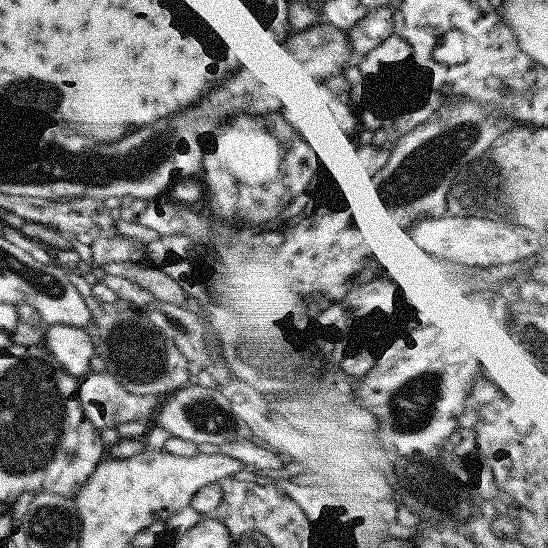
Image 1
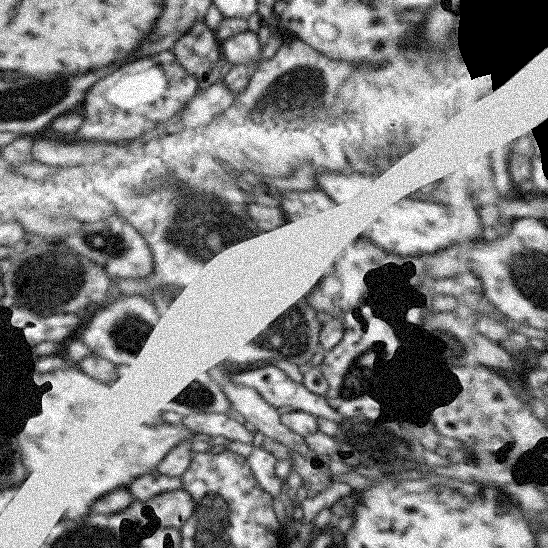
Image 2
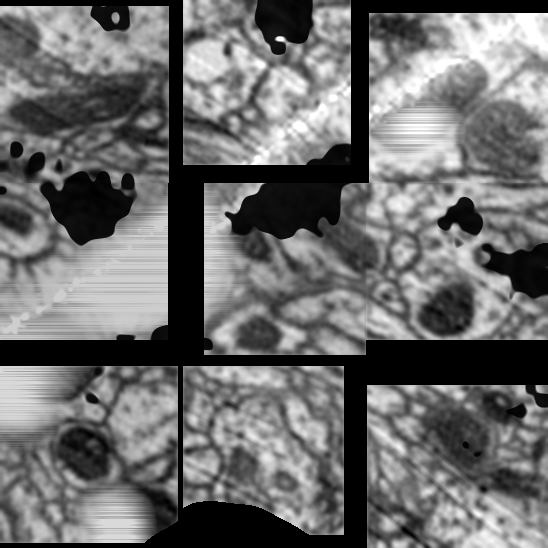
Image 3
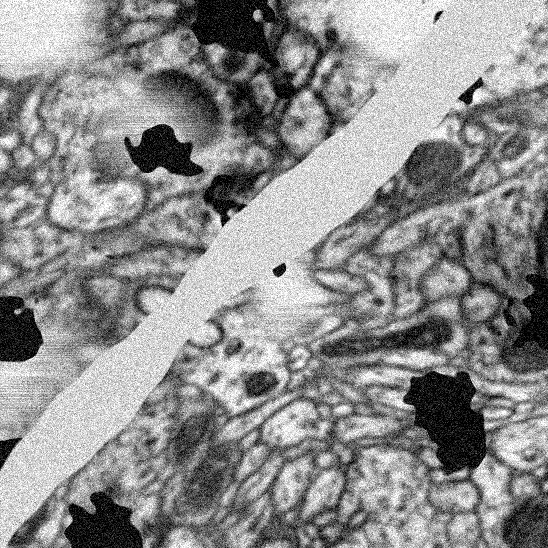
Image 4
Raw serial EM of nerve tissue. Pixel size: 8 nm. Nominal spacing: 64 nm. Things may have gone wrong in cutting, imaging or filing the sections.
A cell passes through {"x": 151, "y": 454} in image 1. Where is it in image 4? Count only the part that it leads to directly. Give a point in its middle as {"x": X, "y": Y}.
{"x": 524, "y": 443}

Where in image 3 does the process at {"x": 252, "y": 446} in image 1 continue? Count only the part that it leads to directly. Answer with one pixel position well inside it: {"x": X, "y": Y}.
{"x": 237, "y": 370}

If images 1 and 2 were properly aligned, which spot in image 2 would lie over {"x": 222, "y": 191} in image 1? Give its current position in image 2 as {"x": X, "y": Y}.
{"x": 109, "y": 115}

